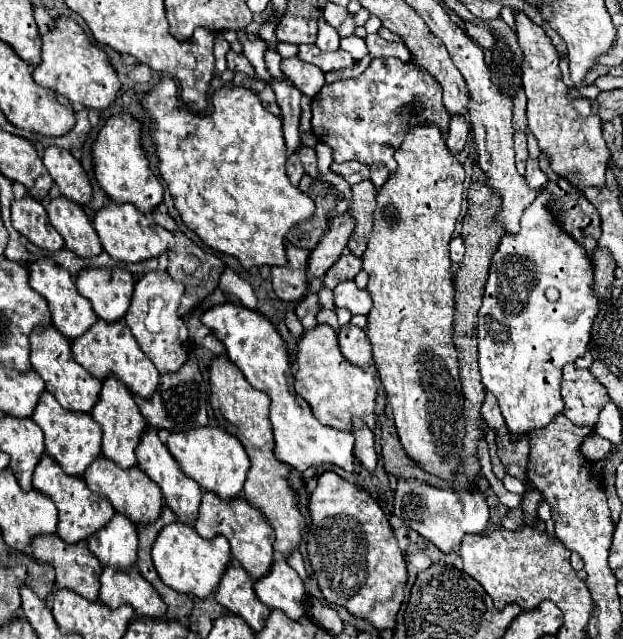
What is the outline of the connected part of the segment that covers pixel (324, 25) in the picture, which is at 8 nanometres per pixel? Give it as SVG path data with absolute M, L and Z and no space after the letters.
M321 16L321 22L319 22L319 38L317 38L317 46L319 48L323 48L325 52L331 52L331 50L337 50L339 48L339 34L337 34L337 30L329 24L329 22L325 22L323 20L323 16Z

